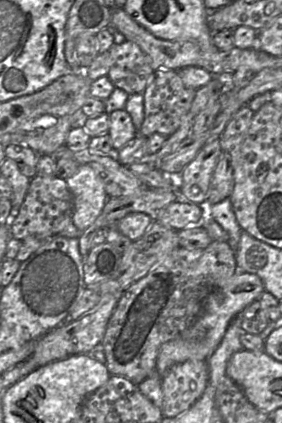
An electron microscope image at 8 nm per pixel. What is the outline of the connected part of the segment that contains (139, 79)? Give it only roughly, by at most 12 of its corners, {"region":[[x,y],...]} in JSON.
{"region":[[129,40],[109,49],[107,77],[127,94],[145,91],[154,69]]}

